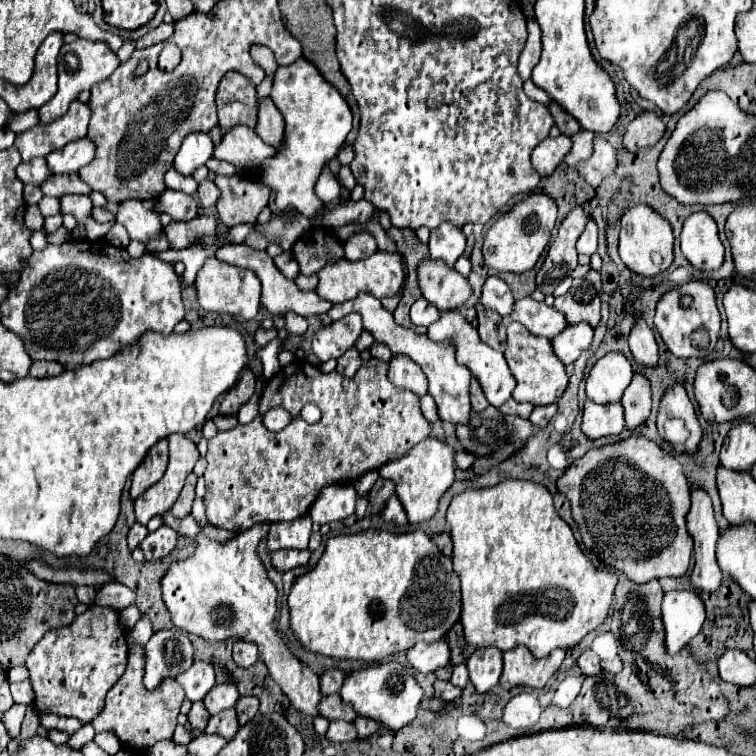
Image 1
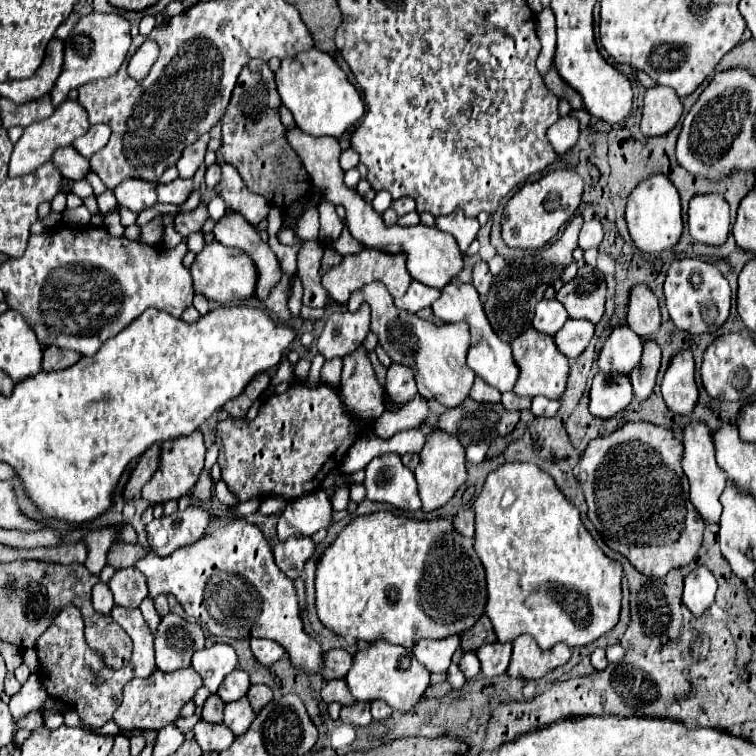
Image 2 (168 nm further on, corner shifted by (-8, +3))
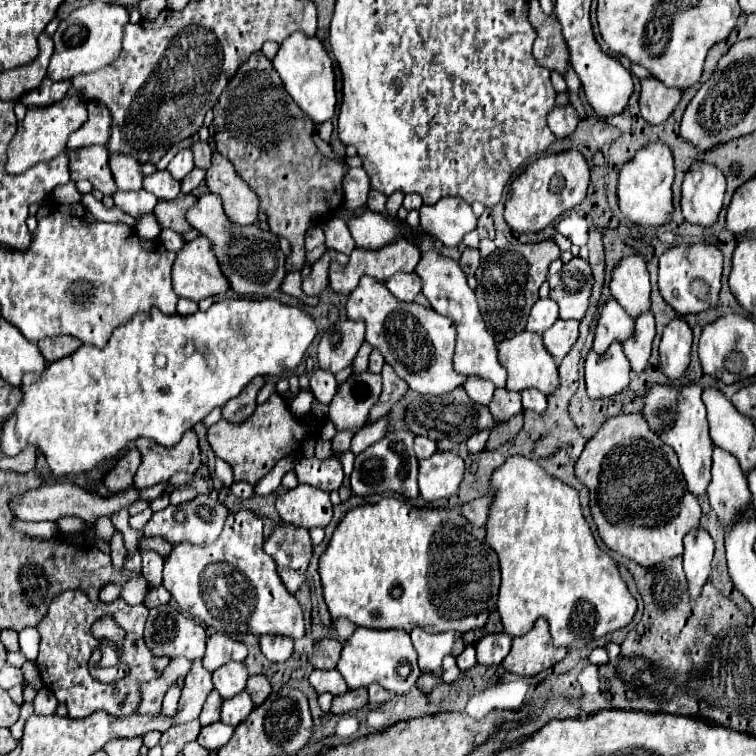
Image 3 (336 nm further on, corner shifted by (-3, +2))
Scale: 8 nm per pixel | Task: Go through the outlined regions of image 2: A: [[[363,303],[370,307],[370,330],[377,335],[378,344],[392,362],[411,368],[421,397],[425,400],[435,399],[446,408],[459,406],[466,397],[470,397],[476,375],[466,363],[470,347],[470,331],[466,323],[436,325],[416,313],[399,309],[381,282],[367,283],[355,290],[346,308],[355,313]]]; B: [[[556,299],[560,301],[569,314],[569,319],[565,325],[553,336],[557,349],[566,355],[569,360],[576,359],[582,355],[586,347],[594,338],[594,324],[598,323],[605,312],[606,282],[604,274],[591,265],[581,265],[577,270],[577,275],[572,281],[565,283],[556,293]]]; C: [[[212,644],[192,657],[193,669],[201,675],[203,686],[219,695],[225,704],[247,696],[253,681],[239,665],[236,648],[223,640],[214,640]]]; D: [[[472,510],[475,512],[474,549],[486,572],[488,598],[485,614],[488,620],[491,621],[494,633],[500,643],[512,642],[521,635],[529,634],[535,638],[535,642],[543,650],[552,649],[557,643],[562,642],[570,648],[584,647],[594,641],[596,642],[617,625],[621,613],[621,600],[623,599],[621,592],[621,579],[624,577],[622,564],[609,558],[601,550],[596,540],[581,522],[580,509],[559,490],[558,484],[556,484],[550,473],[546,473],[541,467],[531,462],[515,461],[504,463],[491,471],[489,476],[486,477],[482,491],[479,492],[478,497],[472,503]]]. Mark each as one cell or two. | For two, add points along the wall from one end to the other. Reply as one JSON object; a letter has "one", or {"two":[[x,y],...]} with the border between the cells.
{"A":"one","B":{"two":[[569,318],[583,318],[594,323]]},"C":{"two":[[240,666],[233,668],[222,679],[215,691],[216,693]]},"D":"one"}

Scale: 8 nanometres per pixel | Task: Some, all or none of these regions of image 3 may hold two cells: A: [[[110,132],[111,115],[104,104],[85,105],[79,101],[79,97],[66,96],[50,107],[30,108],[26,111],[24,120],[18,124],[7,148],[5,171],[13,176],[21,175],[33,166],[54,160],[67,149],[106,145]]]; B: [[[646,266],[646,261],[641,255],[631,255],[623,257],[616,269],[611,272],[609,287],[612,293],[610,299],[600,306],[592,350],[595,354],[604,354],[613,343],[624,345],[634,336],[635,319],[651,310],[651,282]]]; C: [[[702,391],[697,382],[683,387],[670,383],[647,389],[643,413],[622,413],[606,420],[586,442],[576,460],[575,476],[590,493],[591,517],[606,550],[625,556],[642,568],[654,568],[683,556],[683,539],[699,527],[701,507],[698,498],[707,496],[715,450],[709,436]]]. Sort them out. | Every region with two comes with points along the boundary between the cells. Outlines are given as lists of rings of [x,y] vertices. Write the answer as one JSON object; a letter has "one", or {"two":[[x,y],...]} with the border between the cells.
{"A":{"two":[[87,105],[87,118],[68,137],[67,148]]},"B":{"two":[[612,296],[622,309],[634,319]]},"C":{"two":[[643,413],[647,424],[671,448],[677,457],[687,490],[697,498]]}}

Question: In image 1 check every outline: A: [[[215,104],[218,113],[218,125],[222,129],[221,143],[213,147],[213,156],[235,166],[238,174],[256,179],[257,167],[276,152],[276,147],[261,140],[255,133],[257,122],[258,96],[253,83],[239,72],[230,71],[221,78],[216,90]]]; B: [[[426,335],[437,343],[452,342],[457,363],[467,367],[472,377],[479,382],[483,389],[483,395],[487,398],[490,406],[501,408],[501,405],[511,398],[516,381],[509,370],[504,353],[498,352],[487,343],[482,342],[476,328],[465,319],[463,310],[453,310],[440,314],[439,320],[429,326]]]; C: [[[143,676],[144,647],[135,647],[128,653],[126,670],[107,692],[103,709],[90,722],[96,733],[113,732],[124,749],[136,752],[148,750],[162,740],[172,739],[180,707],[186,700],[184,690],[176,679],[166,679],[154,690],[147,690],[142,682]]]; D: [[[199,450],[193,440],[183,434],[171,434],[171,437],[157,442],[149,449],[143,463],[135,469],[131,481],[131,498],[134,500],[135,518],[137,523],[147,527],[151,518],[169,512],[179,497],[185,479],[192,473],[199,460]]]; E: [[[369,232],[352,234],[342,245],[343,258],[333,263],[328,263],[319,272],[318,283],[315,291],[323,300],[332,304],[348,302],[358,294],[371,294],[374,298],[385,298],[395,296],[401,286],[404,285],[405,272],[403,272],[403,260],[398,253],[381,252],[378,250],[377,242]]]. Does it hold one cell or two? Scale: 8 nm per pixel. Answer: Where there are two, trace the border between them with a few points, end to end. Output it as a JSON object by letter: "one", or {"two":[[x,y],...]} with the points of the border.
{"A":{"two":[[253,128],[248,125],[238,124],[233,125],[222,133]]},"B":"one","C":"one","D":{"two":[[168,439],[168,459],[165,471],[155,483],[134,500]]},"E":{"two":[[377,250],[369,256],[360,259],[349,260],[343,258]]}}

